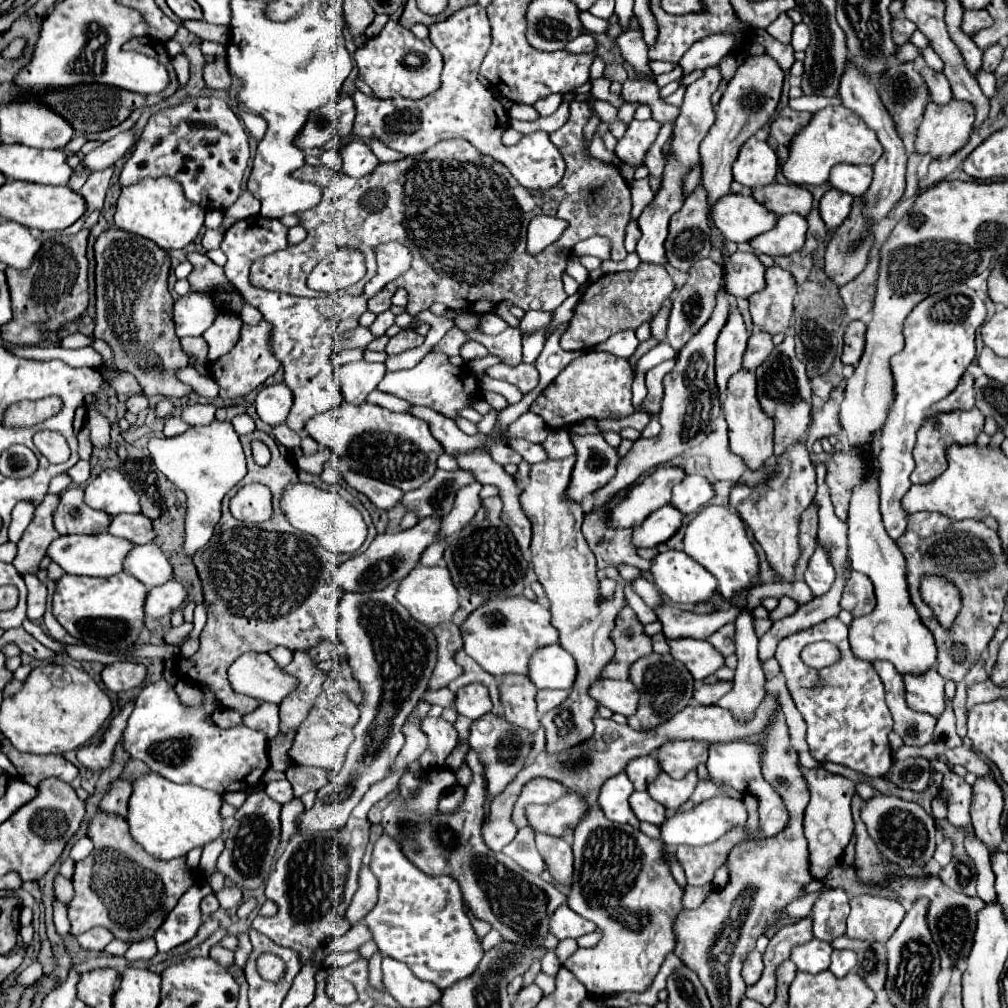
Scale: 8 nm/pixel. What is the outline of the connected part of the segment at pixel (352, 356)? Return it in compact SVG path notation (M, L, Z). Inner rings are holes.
M336 350L332 354L334 366L346 364L346 362L354 362L354 360L360 360L360 358L362 358L362 350Z

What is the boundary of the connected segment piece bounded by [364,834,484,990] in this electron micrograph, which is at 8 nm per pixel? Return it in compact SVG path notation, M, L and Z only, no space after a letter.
M386 834L374 846L370 868L372 868L374 876L378 878L380 890L378 890L378 904L364 918L364 922L370 926L370 930L374 934L374 942L378 944L378 950L384 956L390 956L394 960L408 964L408 968L420 980L432 982L440 990L446 990L454 982L468 978L478 968L478 962L482 960L484 952L482 952L482 944L478 942L478 938L472 930L470 918L464 912L464 902L462 902L458 882L454 882L454 878L448 878L448 876L430 878L430 876L422 874L416 866L412 866L408 862L408 858L402 854L398 842L394 842Z

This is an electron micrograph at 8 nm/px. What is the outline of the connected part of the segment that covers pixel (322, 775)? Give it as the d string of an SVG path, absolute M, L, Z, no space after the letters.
M292 764L286 770L286 778L292 784L296 796L300 796L304 792L310 792L310 790L320 790L328 782L330 774L332 772L330 770L324 770L324 768L298 766L298 764Z

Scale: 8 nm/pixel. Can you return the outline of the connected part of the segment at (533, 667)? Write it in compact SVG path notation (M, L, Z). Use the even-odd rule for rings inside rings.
M560 644L534 652L530 660L530 680L538 688L572 688L574 678L576 662Z

